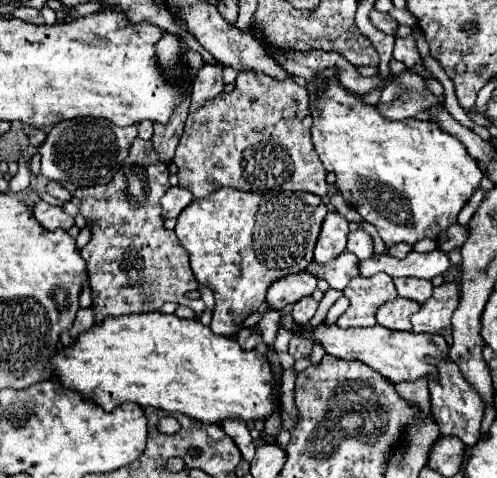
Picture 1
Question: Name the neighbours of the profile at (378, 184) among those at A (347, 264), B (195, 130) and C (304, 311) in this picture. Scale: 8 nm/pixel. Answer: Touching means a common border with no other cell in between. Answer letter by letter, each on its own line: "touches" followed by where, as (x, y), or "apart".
A: apart
B: touches (311, 138)
C: apart

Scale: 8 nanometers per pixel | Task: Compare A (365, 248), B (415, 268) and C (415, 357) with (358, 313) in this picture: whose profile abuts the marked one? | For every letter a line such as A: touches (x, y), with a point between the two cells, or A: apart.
A: apart
B: touches (378, 272)
C: touches (355, 326)

